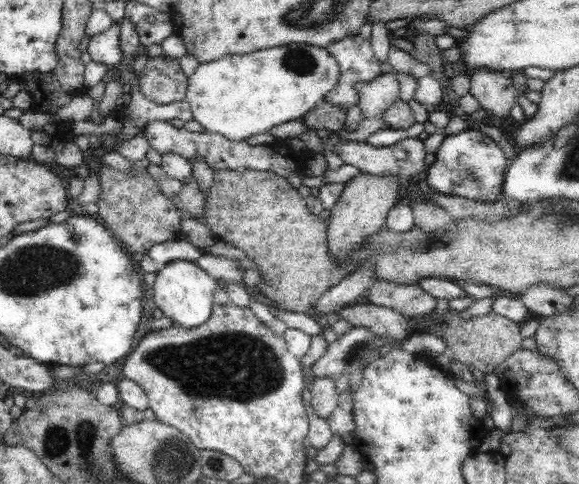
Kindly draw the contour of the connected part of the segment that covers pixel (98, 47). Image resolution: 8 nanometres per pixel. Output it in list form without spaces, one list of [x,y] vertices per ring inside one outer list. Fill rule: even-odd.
[[[113,21],[113,25],[109,29],[95,35],[89,43],[87,53],[91,55],[93,63],[103,63],[107,67],[109,65],[115,65],[115,67],[127,65],[125,55],[121,51],[121,27],[119,27],[119,23]]]

